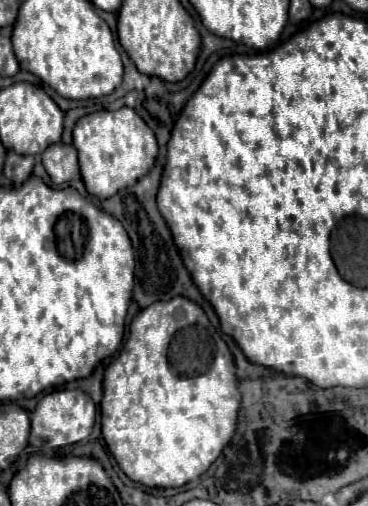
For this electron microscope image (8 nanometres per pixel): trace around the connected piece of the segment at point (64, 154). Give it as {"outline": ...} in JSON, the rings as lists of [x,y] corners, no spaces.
{"outline":[[[53,143],[41,153],[43,165],[53,183],[61,185],[77,177],[79,163],[77,163],[77,149],[65,143]]]}

